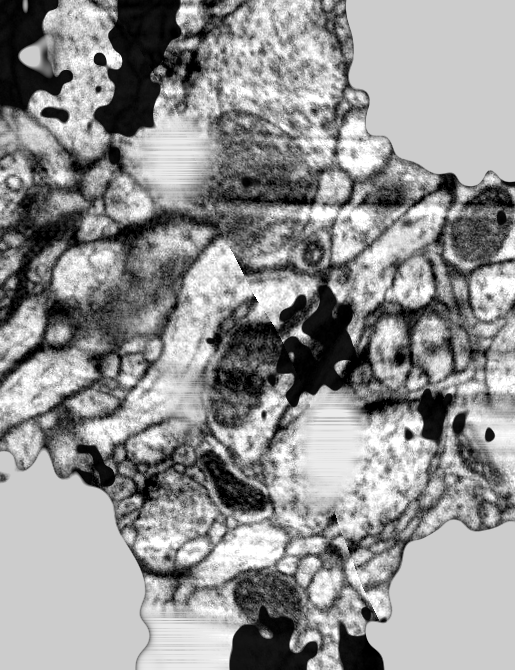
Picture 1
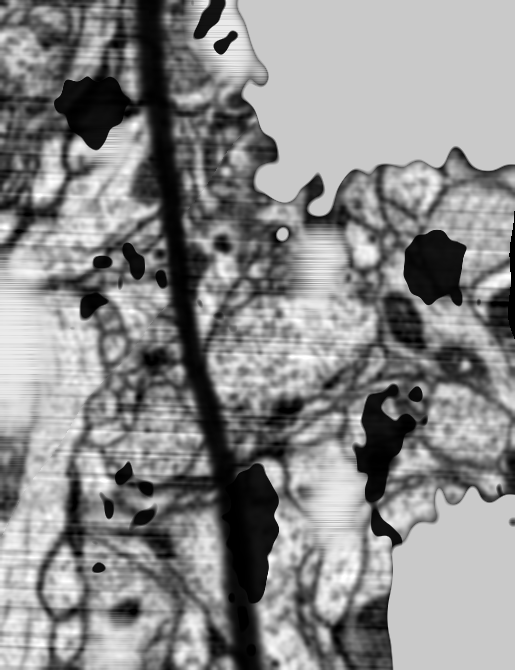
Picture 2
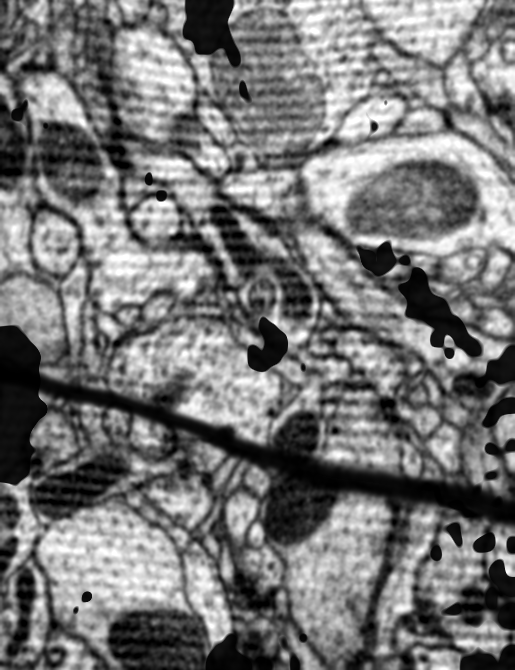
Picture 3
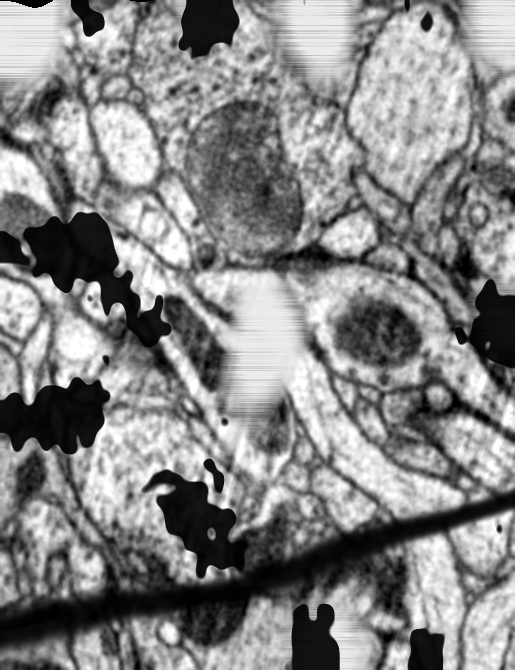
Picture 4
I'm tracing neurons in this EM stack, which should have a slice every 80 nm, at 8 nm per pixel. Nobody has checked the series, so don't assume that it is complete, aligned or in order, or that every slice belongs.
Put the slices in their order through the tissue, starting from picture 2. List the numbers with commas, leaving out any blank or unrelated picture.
2, 1, 4, 3

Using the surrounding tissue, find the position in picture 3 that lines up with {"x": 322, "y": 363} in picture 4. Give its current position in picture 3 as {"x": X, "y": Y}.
{"x": 346, "y": 238}

